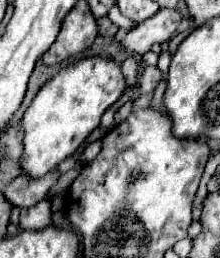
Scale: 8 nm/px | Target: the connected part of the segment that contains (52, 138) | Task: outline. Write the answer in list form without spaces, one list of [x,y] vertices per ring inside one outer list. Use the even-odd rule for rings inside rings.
[[[87,57],[61,69],[51,81],[47,81],[29,109],[23,113],[23,175],[41,177],[53,171],[61,161],[71,157],[85,137],[99,125],[101,115],[123,95],[125,79],[121,65],[113,59]]]

